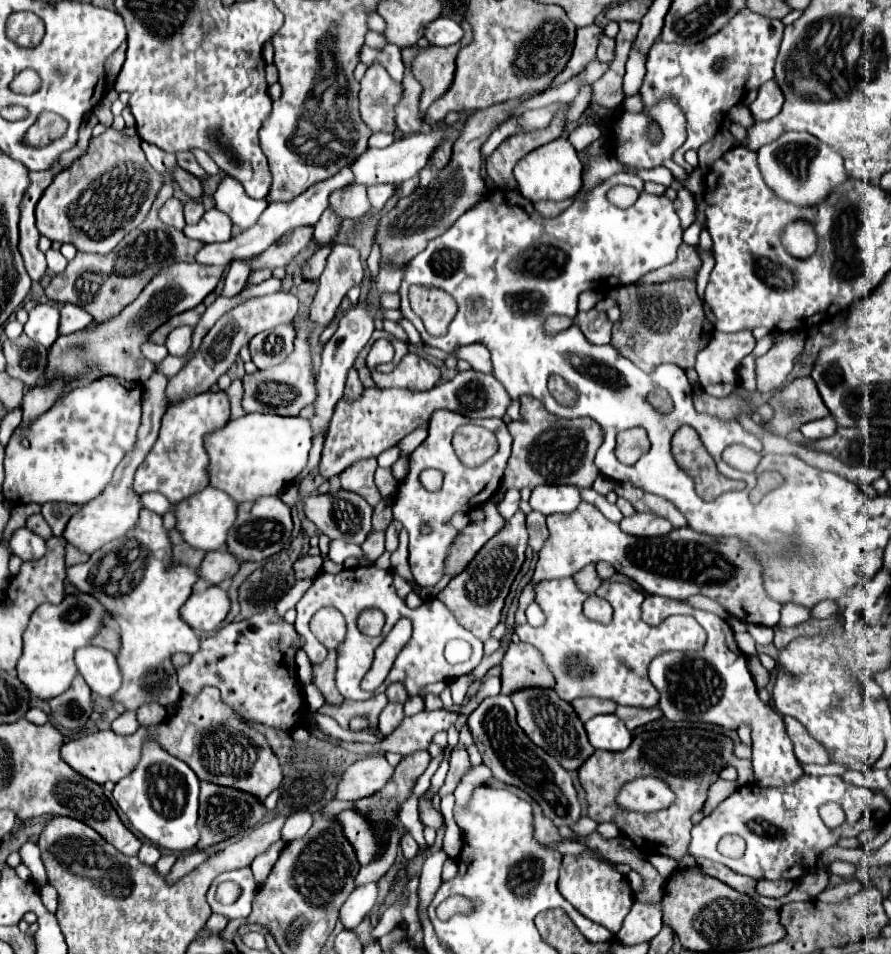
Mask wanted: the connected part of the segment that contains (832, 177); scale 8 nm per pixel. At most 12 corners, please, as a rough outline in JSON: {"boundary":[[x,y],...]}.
{"boundary":[[808,132],[758,150],[766,186],[816,206],[848,180],[842,156]]}

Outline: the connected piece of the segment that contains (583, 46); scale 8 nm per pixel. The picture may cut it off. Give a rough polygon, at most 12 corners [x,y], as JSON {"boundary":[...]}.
{"boundary":[[578,28],[574,54],[554,86],[570,80],[596,58],[604,30]]}

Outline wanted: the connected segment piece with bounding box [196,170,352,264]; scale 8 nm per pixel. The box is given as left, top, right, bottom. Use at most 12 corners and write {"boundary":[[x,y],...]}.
{"boundary":[[350,170],[316,182],[292,202],[272,202],[228,242],[204,244],[196,262],[252,258],[296,226],[314,226]]}

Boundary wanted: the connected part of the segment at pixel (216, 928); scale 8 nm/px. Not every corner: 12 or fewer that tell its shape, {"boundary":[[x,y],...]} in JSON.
{"boundary":[[214,912],[200,936],[224,930],[228,918]]}

